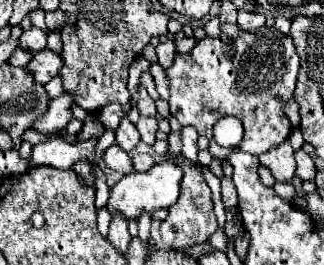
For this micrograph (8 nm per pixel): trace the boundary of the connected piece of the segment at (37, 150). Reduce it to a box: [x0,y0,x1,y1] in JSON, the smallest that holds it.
[30,138,96,168]

